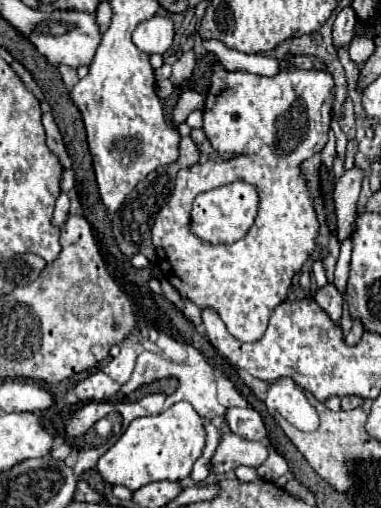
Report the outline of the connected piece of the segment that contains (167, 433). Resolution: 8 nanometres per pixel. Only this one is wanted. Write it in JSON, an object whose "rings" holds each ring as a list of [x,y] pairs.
{"rings":[[[188,401],[174,403],[158,415],[134,419],[122,437],[98,459],[98,473],[110,485],[122,485],[130,491],[154,481],[180,481],[190,475],[194,461],[202,455],[206,431],[200,415]]]}

